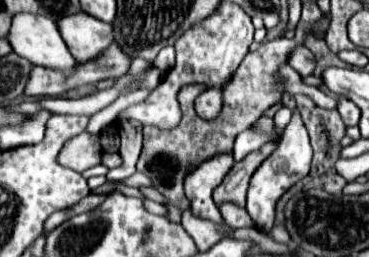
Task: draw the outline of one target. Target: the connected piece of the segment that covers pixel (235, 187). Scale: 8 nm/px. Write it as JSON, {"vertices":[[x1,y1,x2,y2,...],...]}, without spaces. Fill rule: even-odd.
{"vertices":[[274,143,264,145,262,149,246,155,242,161,234,163,234,167,226,173,224,181,214,189,214,201,216,205,224,203,224,201,232,201,240,207,246,205,246,189,250,183,252,173,256,171,256,167,274,151]]}

